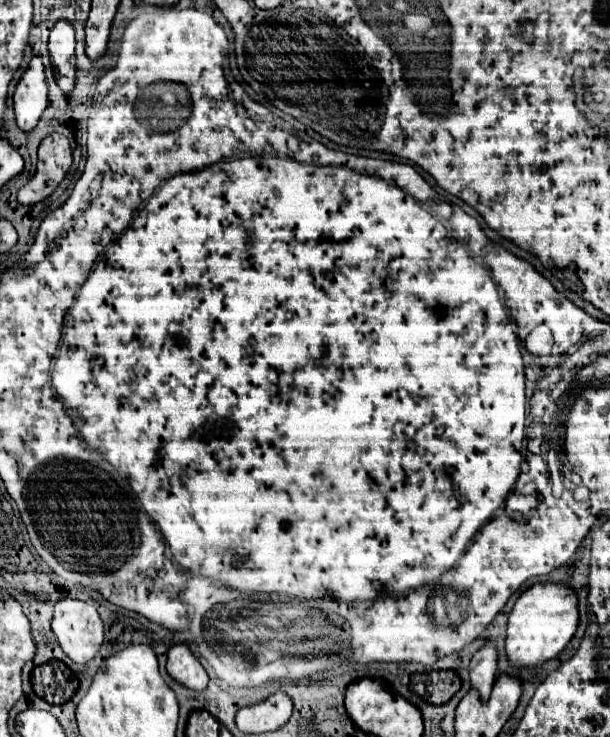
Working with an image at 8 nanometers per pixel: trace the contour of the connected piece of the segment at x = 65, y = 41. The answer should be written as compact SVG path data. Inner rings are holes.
M59 21L51 29L49 37L49 55L55 67L55 79L63 93L71 93L75 89L75 31L71 23Z

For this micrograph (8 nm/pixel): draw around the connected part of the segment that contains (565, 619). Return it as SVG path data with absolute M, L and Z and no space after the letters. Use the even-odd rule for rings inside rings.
M537 583L529 587L515 603L509 613L505 653L511 665L515 667L537 667L545 661L557 657L565 645L571 641L579 623L577 595L567 585L555 583Z

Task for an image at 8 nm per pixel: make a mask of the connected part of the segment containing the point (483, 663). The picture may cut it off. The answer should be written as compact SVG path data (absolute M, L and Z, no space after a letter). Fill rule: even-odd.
M485 643L471 659L471 687L479 691L481 701L487 701L495 683L497 673L497 651L493 643Z

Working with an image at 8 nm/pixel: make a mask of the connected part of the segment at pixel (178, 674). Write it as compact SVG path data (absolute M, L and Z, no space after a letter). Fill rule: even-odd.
M175 645L169 649L167 659L167 673L179 681L181 685L193 689L193 691L205 691L207 689L207 673L201 667L201 663L193 657L187 645Z

